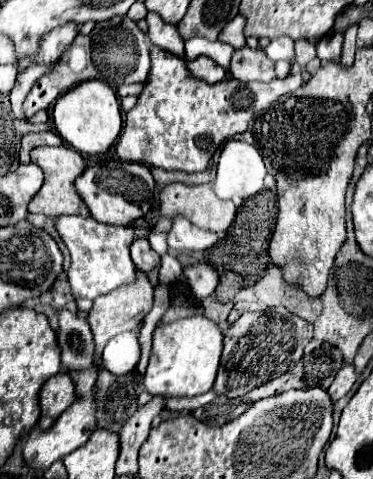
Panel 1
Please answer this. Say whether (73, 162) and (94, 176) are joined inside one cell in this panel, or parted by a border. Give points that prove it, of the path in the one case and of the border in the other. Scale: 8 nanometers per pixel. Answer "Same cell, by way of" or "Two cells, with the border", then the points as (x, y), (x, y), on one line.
Two cells, with the border (88, 164), (85, 172), (75, 181), (75, 187), (87, 204), (90, 216)

